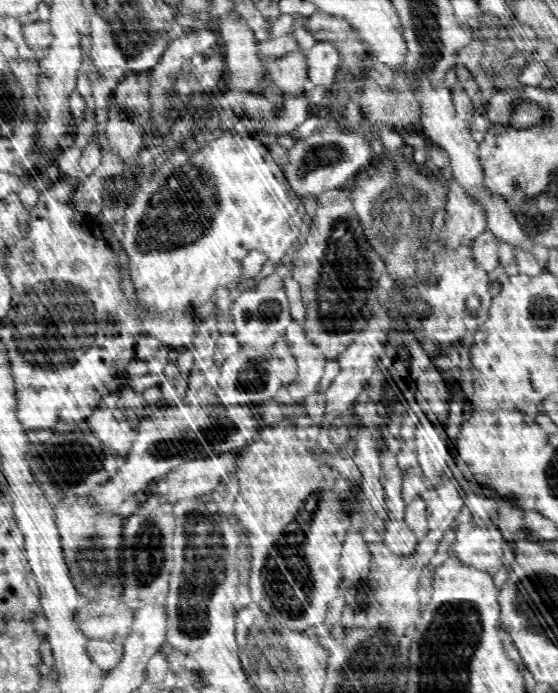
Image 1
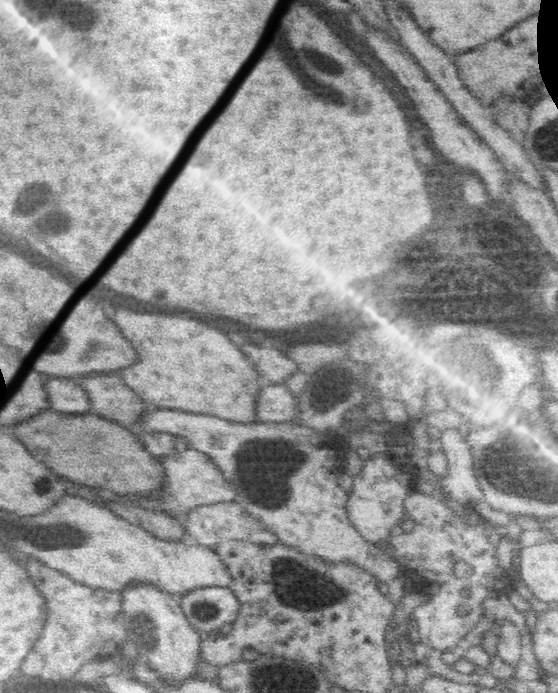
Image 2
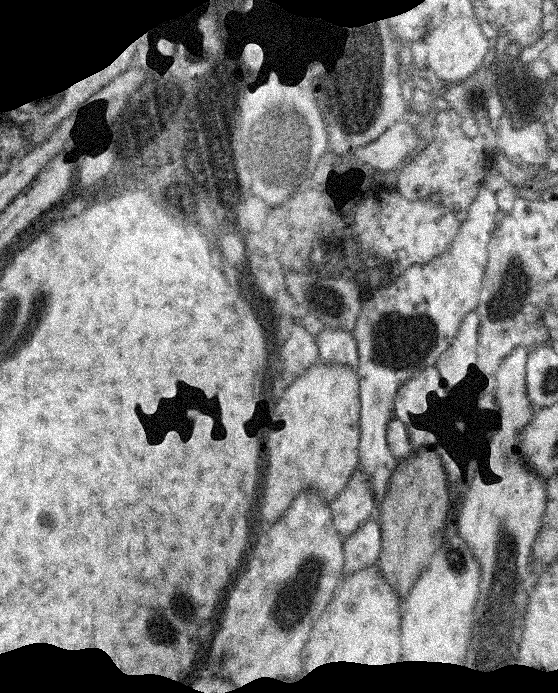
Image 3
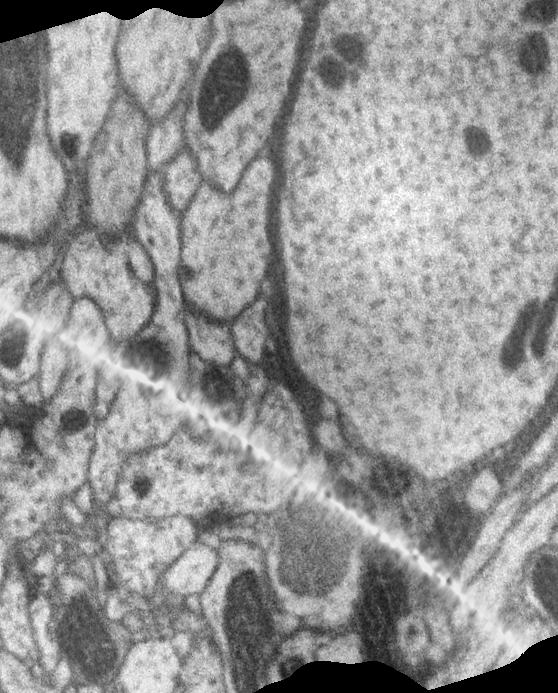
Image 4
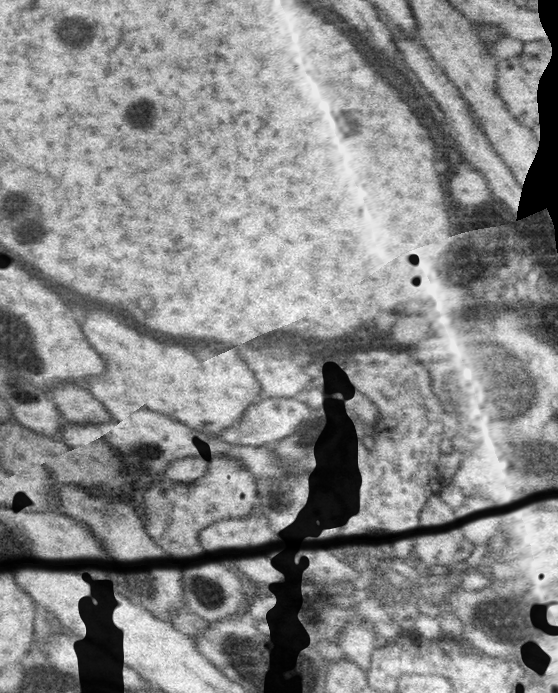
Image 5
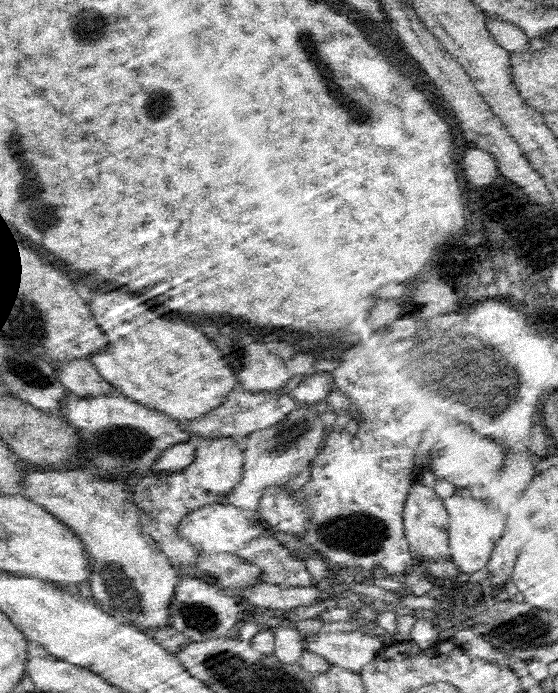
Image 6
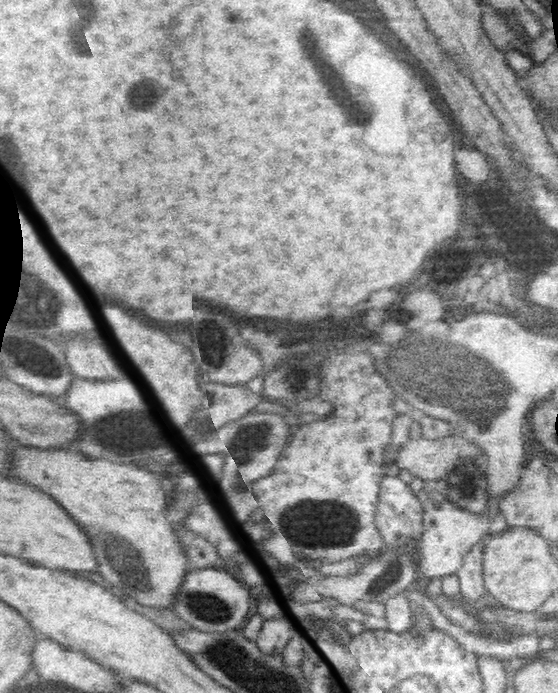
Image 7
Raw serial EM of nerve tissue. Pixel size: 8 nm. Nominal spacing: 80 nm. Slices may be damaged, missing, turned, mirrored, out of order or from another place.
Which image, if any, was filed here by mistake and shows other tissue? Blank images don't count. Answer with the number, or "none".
1

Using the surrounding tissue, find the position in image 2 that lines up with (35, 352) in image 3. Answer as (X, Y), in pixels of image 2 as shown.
(290, 89)

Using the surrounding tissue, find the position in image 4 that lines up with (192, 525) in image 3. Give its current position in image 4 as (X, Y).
(333, 152)

